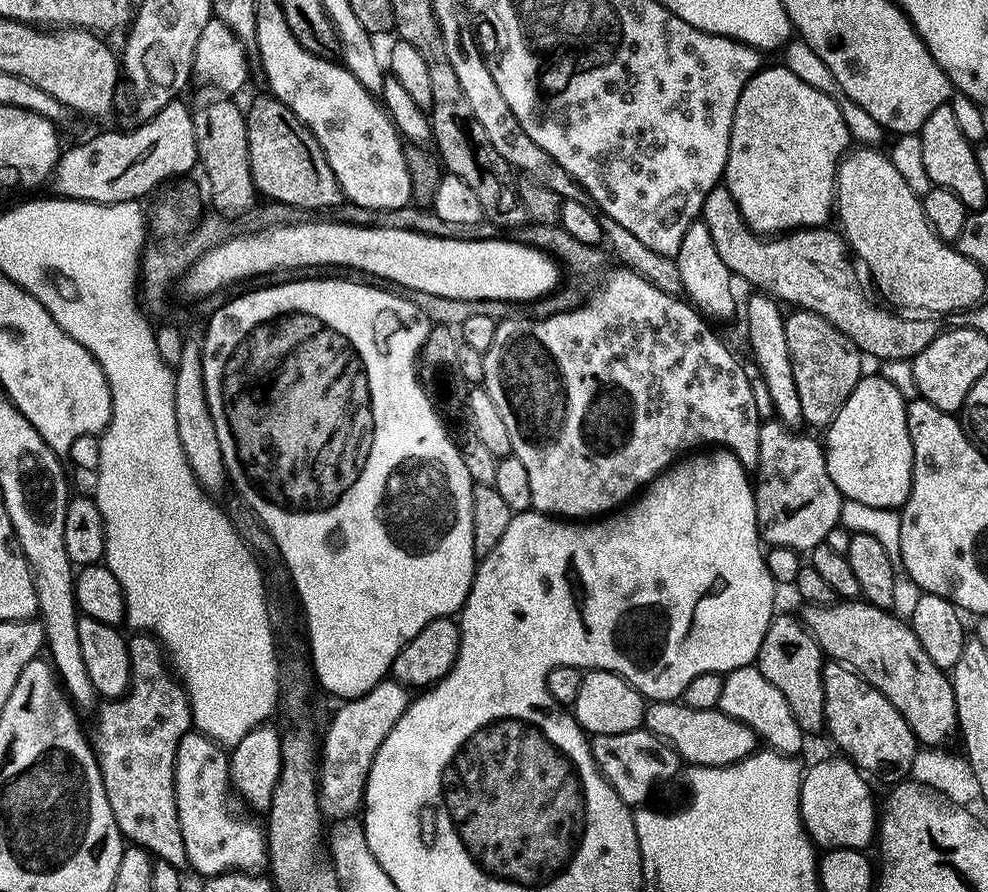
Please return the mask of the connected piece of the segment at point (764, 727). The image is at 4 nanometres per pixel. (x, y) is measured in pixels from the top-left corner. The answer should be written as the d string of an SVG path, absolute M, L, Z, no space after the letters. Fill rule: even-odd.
M755 666L736 668L724 676L719 711L750 726L763 743L764 740L768 743L765 745L769 749L781 754L796 754L806 740L806 733L798 726L794 714L790 714L790 706L786 706L786 698L782 698L781 692L766 682L764 675Z

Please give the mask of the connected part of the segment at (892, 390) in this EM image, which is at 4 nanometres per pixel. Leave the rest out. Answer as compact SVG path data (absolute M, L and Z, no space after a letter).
M861 375L854 390L826 429L828 444L826 440L824 457L830 478L841 497L872 507L895 510L904 507L908 495L912 492L912 443L908 433L907 409L906 396L886 377Z

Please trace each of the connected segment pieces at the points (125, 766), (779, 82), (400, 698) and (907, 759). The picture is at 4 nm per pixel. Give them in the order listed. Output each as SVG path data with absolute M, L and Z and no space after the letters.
M136 634L128 640L128 653L132 656L132 683L128 685L128 691L123 696L108 698L95 709L96 733L91 733L90 743L96 754L96 764L100 767L100 777L106 790L106 798L110 802L110 810L114 814L114 822L118 826L121 836L125 841L131 842L135 847L144 849L157 860L165 860L176 869L183 869L188 864L186 846L182 842L182 830L178 826L178 806L176 805L176 755L178 754L178 742L193 727L192 707L188 701L188 692L183 683L174 675L170 667L170 661L164 651L163 644L151 634Z
M768 66L761 67L760 71L753 74L746 82L746 86L738 98L738 106L734 110L730 146L728 147L728 161L724 167L722 180L734 198L734 202L738 206L742 218L745 223L748 224L752 232L757 234L783 234L793 229L814 228L829 223L829 221L827 221L828 215L831 217L834 212L838 165L850 148L850 137L847 124L843 120L841 105L837 102L835 104L834 101L836 100L833 99L831 95L822 93L815 89L814 86L802 82L796 74L792 73L791 70L785 66L778 66L778 68L768 68Z
M385 678L374 690L343 701L324 732L322 759L318 764L318 795L325 813L340 812L361 803L364 781L370 766L390 730L402 718L410 703L409 689L397 680Z
M839 662L825 663L822 686L826 698L824 726L827 735L832 735L833 742L841 748L837 749L857 769L881 776L888 786L909 779L918 741L901 712L874 685L867 684L862 676Z

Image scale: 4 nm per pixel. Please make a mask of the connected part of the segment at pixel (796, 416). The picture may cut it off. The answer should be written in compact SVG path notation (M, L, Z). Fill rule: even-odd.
M754 292L746 304L746 336L752 352L752 358L760 376L764 379L764 388L768 391L768 400L772 403L775 419L793 430L804 424L802 402L798 398L798 389L794 386L794 371L791 370L790 350L786 342L783 311L779 303L764 292Z

